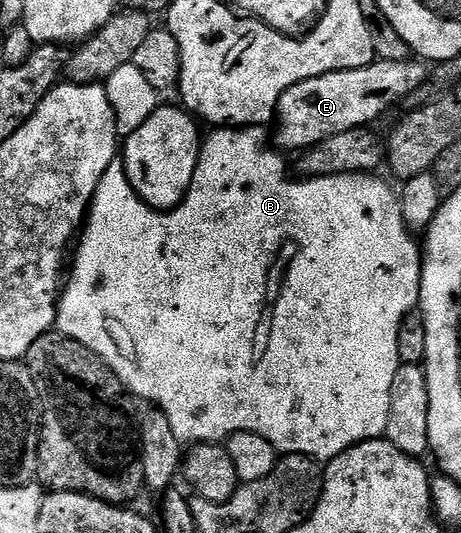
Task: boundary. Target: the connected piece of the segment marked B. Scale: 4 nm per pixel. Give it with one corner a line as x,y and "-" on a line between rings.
250,125
250,126
247,126
247,127
216,127
216,128
213,128
213,129
212,129
212,130
211,130
211,132
212,132
212,134
210,134
210,135
209,135
209,137
208,137
208,134
207,134
207,136
205,136
205,137
204,137
204,138
203,138
203,141
202,141
202,144
201,144
201,147
200,147
200,158
199,158
199,159
198,159
198,163
197,163
197,164
196,164
196,170
195,170
195,171
194,171
194,179
193,179
193,180
192,180
192,186
190,186
190,188
189,188
189,189
188,189
188,193
187,193
187,195
185,195
185,196
184,196
184,201
183,201
183,203
181,203
181,204
180,204
180,205
178,205
178,206
176,206
176,208
175,208
175,209
170,209
170,210
167,210
167,211
161,211
161,210
159,210
159,209
151,209
151,208
150,208
150,207
149,207
149,205
147,205
147,203
146,203
146,202
145,202
145,201
143,201
143,199
141,199
141,197
140,197
140,196
138,196
138,195
137,195
137,194
136,194
136,192
135,192
135,191
134,191
134,187
133,187
133,186
132,186
132,184
131,184
131,183
130,183
130,179
129,179
129,178
128,178
128,177
126,177
126,176
124,176
124,163
123,163
123,160
120,160
120,159
117,159
117,161
115,161
115,162
114,162
114,163
110,163
110,167
106,167
106,175
102,175
102,183
98,183
98,191
96,191
96,192
95,192
95,193
94,193
94,199
93,199
93,200
92,200
92,208
91,208
91,209
89,209
89,210
88,210
88,215
87,215
87,218
86,218
86,224
85,224
85,225
84,225
84,226
83,226
83,229
82,229
82,232
81,232
81,233
80,233
80,234
79,234
79,237
78,237
78,244
77,244
77,245
76,245
76,246
75,246
75,249
74,249
74,257
75,257
75,253
76,253
76,262
74,262
74,263
73,263
73,265
72,265
72,262
71,262
71,265
70,265
70,276
69,276
69,277
68,277
68,278
67,278
67,281
66,281
66,284
65,284
65,285
64,285
64,286
63,286
63,289
62,289
62,292
61,292
61,294
60,294
60,305
59,305
59,307
57,307
57,308
56,308
56,323
55,323
55,328
56,328
56,329
57,329
57,330
59,330
59,332
61,332
61,333
64,333
64,334
66,334
66,335
67,335
67,337
69,337
69,338
70,338
70,339
74,339
74,340
75,340
75,341
77,341
77,342
78,342
78,343
82,343
82,344
83,344
83,345
85,345
85,346
86,346
86,347
90,347
90,351
94,351
94,352
95,352
95,353
97,353
97,354
98,354
98,355
99,355
99,356
100,356
100,358
101,358
101,359
103,359
103,361
105,361
105,362
106,362
106,364
108,364
108,365
109,365
109,366
110,366
110,367
111,367
111,368
112,368
112,370
113,370
113,371
114,371
114,375
118,375
118,379
119,379
119,380
120,380
120,382
121,382
121,383
123,383
123,385
124,385
124,388
125,388
125,389
127,389
127,390
128,390
128,392
129,392
129,394
131,394
131,396
132,396
132,397
133,397
133,398
136,398
136,399
139,399
139,400
140,400
140,401
141,401
141,402
143,402
143,401
142,401
142,400
144,400
144,401
149,401
149,403
150,403
150,404
152,404
152,405
149,405
149,406
152,406
152,407
155,407
155,408
156,408
156,409
157,409
157,410
159,410
159,412
161,412
161,413
164,413
164,414
166,414
166,416
167,416
167,417
168,417
168,418
169,418
169,419
170,419
170,427
174,427
174,435
178,435
178,439
179,439
179,440
180,440
180,442
182,442
182,443
183,443
183,444
184,444
184,445
185,445
185,446
188,446
188,447
191,447
191,446
194,446
194,445
198,445
198,444
201,444
201,443
224,443
224,442
227,442
227,440
228,440
228,438
229,438
229,437
232,437
232,436
234,436
234,434
236,434
236,433
237,433
237,432
238,432
238,431
250,431
250,432
251,432
251,433
253,433
253,434
254,434
254,435
262,435
262,439
266,439
266,440
267,440
267,441
268,441
268,442
270,442
270,444
272,444
272,445
274,445
274,446
277,446
277,447
278,447
278,449
279,449
279,452
280,452
280,453
281,453
281,454
284,454
284,455
287,455
287,454
290,454
290,453
297,453
297,454
298,454
298,455
302,455
302,456
303,456
303,457
310,457
310,458
312,458
312,460
314,460
314,461
319,461
319,462
321,462
321,463
327,463
327,462
330,462
330,461
332,461
332,460
334,460
334,458
335,458
335,457
337,457
337,456
338,456
338,455
342,455
342,454
343,454
343,453
344,453
344,452
345,452
345,451
347,451
347,449
349,449
349,448
350,448
350,447
354,447
354,446
355,446
355,445
361,445
361,444
362,444
362,442
364,442
364,441
375,441
375,440
377,440
377,439
380,439
380,438
383,438
383,437
384,437
384,436
385,436
385,434
387,434
387,432
388,432
388,420
389,420
389,419
390,419
390,403
391,403
391,402
392,402
392,388
393,388
393,387
394,387
394,375
395,375
395,374
396,374
396,373
397,373
397,371
399,371
399,369
400,369
400,366
401,366
401,363
400,363
400,356
399,356
399,355
398,355
398,331
399,331
399,330
400,330
400,325
401,325
401,324
402,324
402,323
403,323
403,322
404,322
404,320
405,320
405,319
406,319
406,318
407,318
407,317
408,317
408,315
409,315
409,313
411,313
411,312
413,312
413,310
415,310
415,309
416,309
416,308
417,308
417,306
419,306
419,303
420,303
420,274
421,274
421,272
422,272
422,249
421,249
421,246
420,246
420,245
419,245
419,244
418,244
418,241
417,241
417,238
416,238
416,237
415,237
415,236
413,236
413,234
412,234
412,233
411,233
411,232
410,232
410,230
409,230
409,228
408,228
408,224
406,224
406,223
405,223
405,222
404,222
404,216
403,216
403,215
402,215
402,211
401,211
401,210
400,210
400,198
399,198
399,196
397,196
397,194
396,194
396,193
395,193
395,192
394,192
394,189
393,189
393,193
392,193
392,189
391,189
391,187
390,187
390,186
388,186
388,185
387,185
387,183
386,183
386,182
384,182
384,181
379,181
379,179
378,179
378,178
379,178
379,176
376,176
376,175
369,175
369,174
367,174
367,173
343,173
343,174
342,174
342,175
334,175
334,176
333,176
333,177
310,177
310,178
307,178
307,179
295,179
295,180
296,180
296,181
291,181
291,179
290,179
290,178
288,178
288,165
287,165
287,163
286,163
286,162
284,162
284,157
285,157
285,154
284,154
284,153
283,153
283,152
280,152
280,151
274,151
274,149
273,149
273,146
272,146
272,145
271,145
271,144
270,144
270,133
269,133
269,130
268,130
268,129
267,129
267,128
265,128
265,126
262,126
262,125

